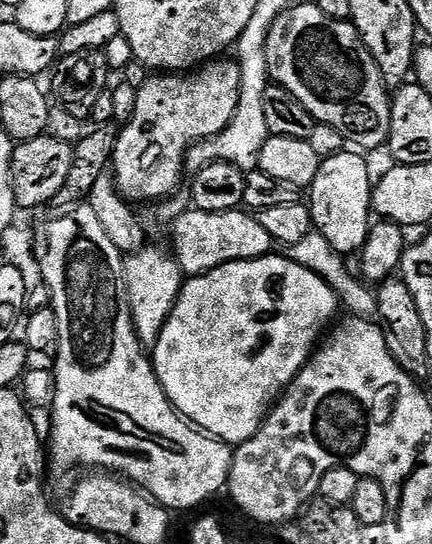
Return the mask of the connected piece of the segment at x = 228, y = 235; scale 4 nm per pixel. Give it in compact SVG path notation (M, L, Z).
M187 209L174 220L173 227L175 227L173 255L182 274L187 277L203 275L206 271L212 271L214 267L233 261L259 259L268 254L273 247L269 233L265 233L258 220L243 209L227 211L224 215Z

